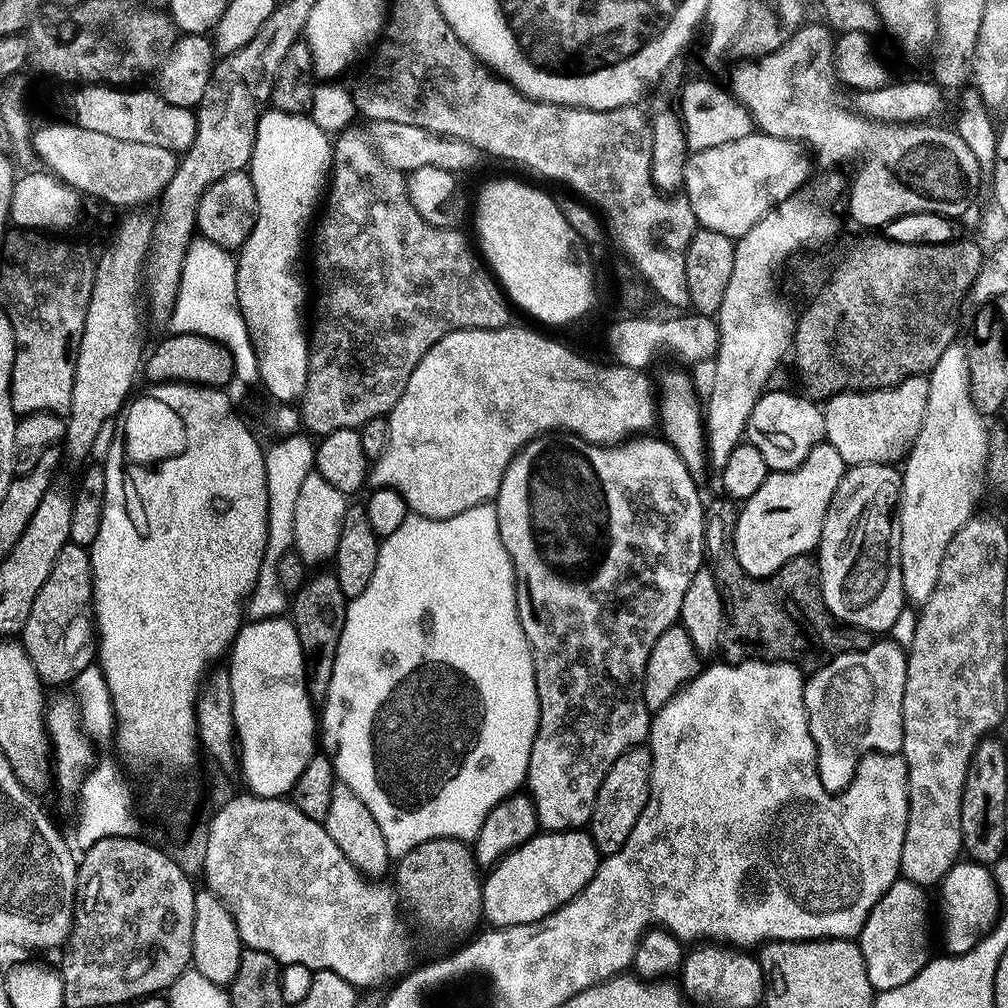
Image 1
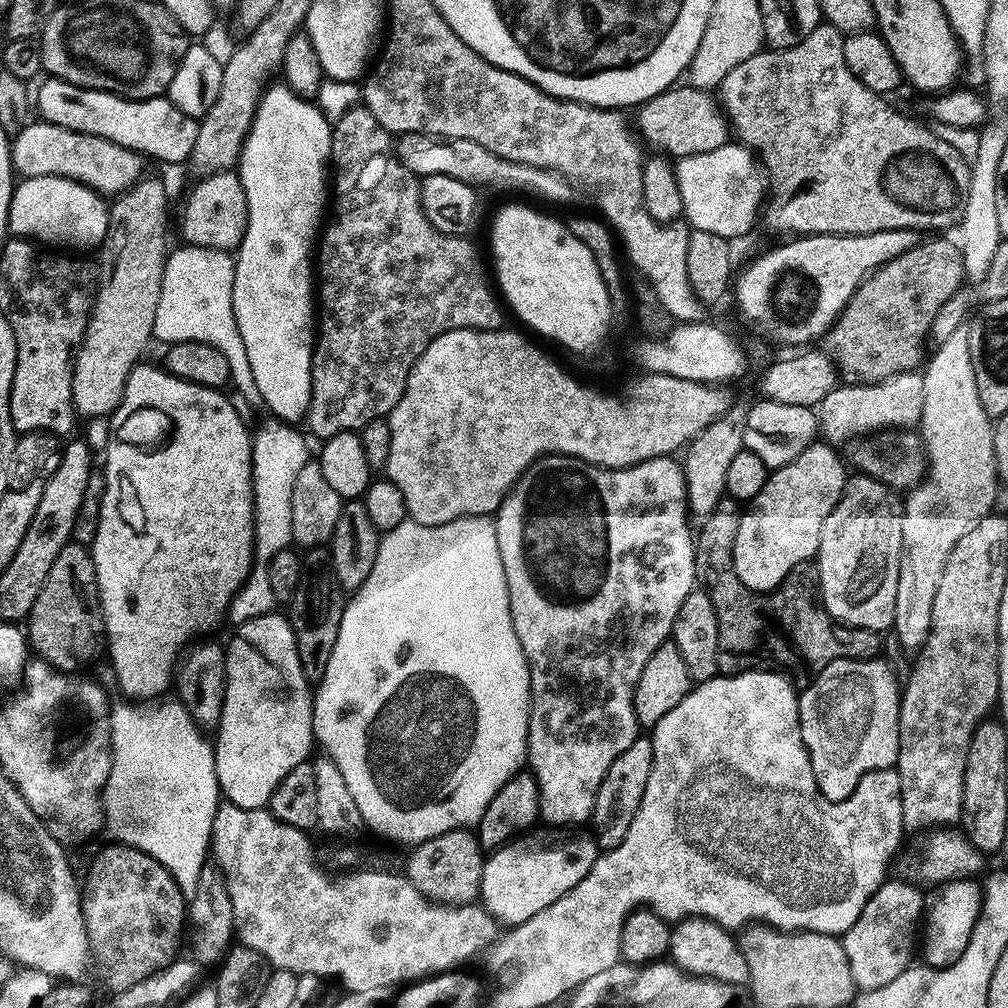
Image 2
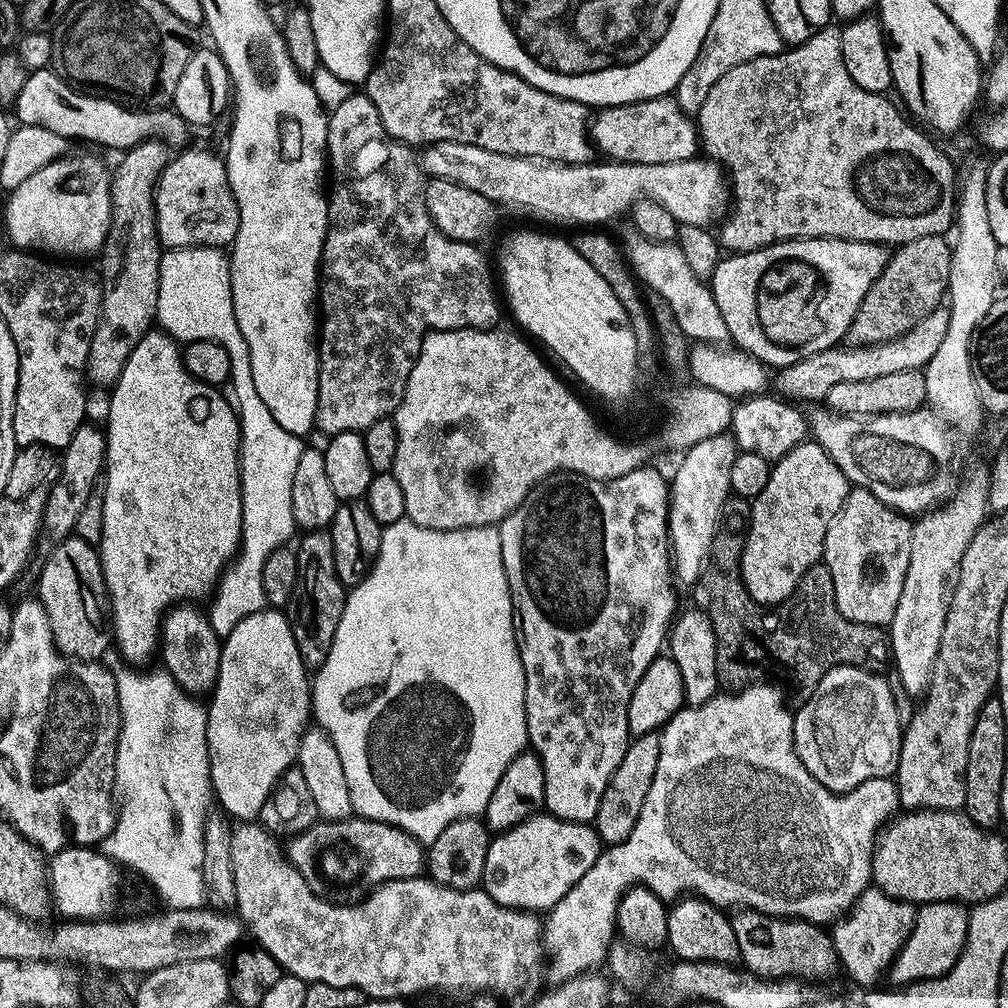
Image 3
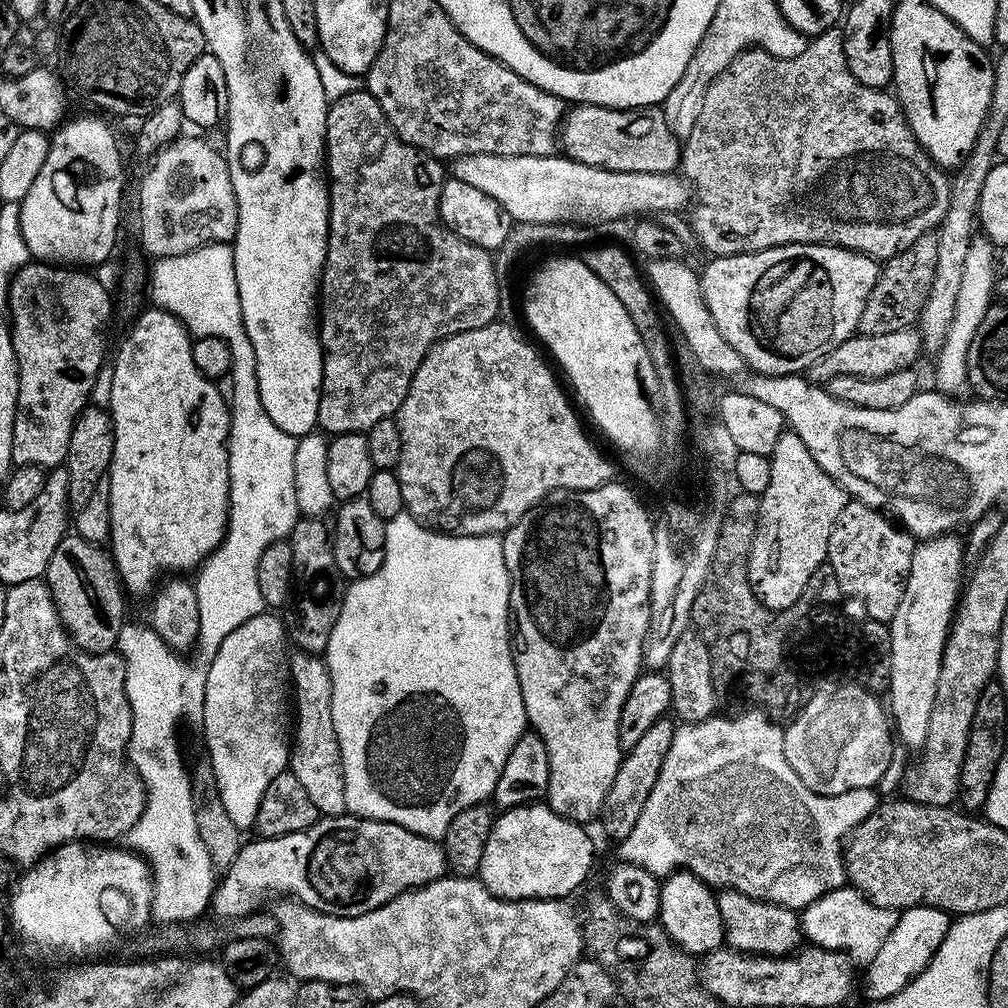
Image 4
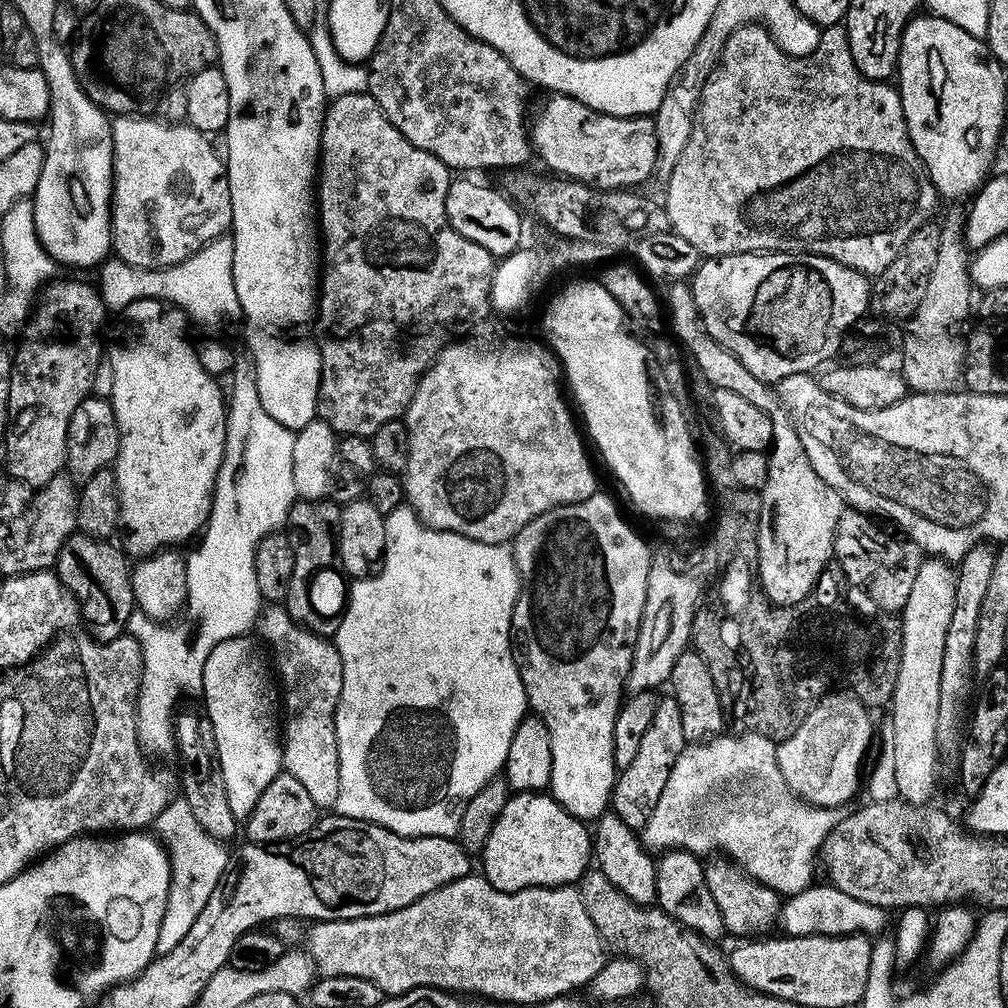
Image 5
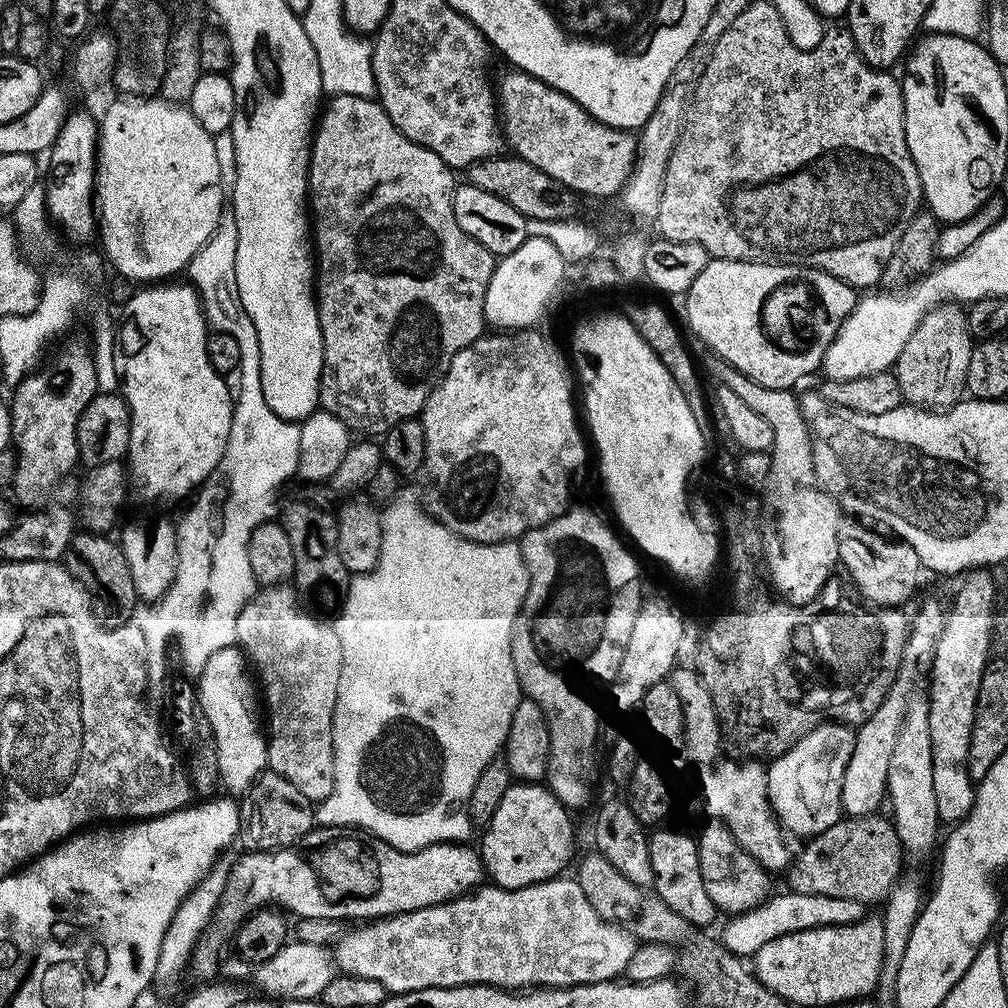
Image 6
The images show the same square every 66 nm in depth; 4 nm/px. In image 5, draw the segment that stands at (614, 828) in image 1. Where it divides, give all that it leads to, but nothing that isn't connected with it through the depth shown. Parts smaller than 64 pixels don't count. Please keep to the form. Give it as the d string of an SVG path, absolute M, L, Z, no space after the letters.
M671 698L657 699L654 722L646 729L646 735L638 745L638 754L634 754L630 766L619 769L616 784L612 787L611 811L616 812L618 818L626 822L626 826L634 830L646 826L650 814L654 814L654 806L658 806L658 798L662 798L662 788L666 786L666 778L670 778L670 770L685 746L682 710L678 710L678 702Z

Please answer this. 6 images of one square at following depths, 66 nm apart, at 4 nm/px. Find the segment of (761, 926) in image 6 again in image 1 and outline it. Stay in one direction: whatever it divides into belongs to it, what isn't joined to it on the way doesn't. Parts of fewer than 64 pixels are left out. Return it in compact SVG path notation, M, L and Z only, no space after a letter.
M898 878L868 912L858 943L866 962L867 977L872 988L879 993L905 985L923 970L930 959L925 892L923 885Z

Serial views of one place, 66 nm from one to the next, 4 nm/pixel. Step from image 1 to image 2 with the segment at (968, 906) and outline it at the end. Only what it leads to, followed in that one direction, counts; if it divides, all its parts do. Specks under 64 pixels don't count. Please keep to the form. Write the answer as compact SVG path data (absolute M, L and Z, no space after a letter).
M972 878L951 880L939 885L936 897L931 898L922 921L923 963L929 968L945 968L954 962L966 950L974 926L980 917L980 908L984 905L984 893L979 883Z

